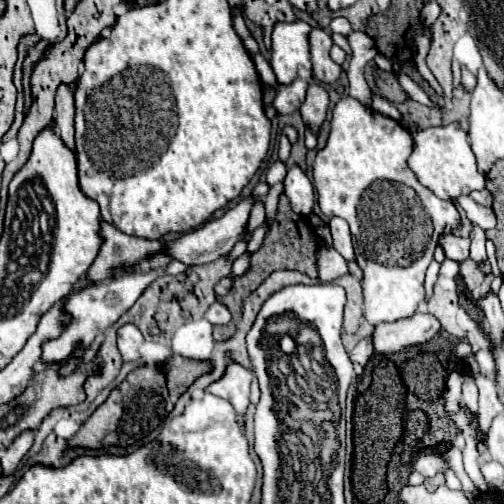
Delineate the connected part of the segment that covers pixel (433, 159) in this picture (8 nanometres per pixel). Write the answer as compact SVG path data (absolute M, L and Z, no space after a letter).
M448 124L426 130L412 130L414 134L414 152L408 160L408 166L418 176L418 180L430 188L436 196L446 200L456 200L460 194L470 194L474 190L484 190L484 174L476 168L476 156L472 154L468 134L460 124Z

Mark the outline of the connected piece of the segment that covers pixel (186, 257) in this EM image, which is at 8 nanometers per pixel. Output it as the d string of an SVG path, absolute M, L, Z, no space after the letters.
M244 198L242 202L238 202L234 208L230 208L222 218L216 218L212 222L206 222L204 226L196 228L194 232L188 232L184 236L178 236L174 240L166 240L164 242L164 252L172 258L172 260L178 260L186 266L198 266L198 264L208 264L208 262L214 262L218 260L220 256L226 256L232 246L240 240L240 234L244 232L244 226L248 224L248 218L250 218L250 210L252 210L252 204L254 204L254 198Z

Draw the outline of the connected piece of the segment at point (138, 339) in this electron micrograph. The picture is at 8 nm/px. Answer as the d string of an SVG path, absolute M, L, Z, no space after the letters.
M126 324L118 330L118 348L120 348L124 362L140 360L142 342L144 342L144 336L134 324Z

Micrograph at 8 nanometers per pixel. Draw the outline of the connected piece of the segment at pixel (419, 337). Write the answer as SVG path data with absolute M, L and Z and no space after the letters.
M416 312L412 318L380 324L372 332L374 354L394 354L402 352L410 346L424 344L436 336L440 330L440 322L426 312Z

